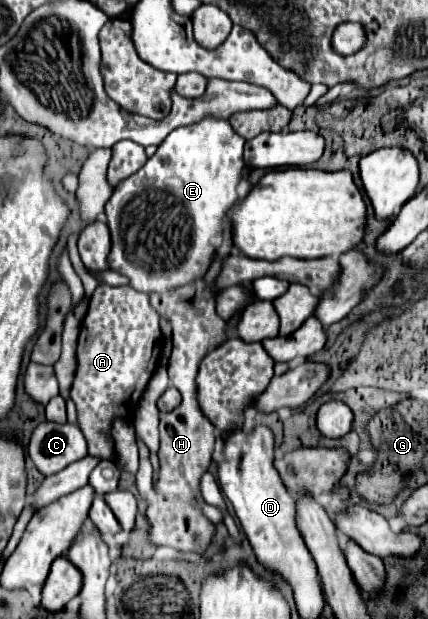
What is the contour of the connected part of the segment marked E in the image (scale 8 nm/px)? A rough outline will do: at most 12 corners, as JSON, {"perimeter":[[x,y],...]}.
{"perimeter":[[228,120],[170,132],[106,202],[110,270],[206,274],[238,200]]}

